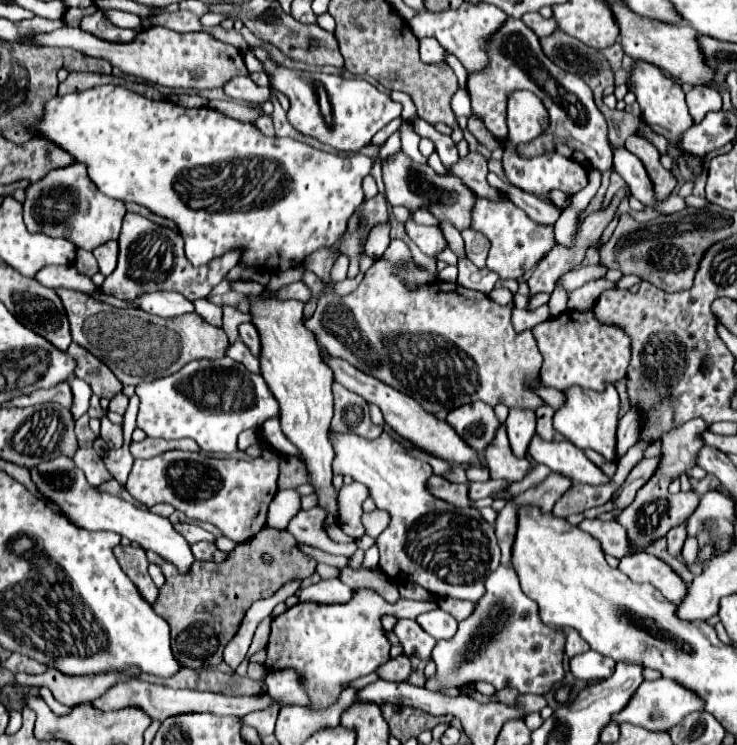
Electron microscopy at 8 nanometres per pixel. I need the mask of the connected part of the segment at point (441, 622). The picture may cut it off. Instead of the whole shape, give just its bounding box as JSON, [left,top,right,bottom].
[417,608,457,640]

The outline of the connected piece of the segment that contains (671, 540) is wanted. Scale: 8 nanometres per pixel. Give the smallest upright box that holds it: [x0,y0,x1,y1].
[667,522,685,556]

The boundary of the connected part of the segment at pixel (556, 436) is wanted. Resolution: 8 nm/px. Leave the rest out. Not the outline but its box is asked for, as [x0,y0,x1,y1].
[535,404,565,441]

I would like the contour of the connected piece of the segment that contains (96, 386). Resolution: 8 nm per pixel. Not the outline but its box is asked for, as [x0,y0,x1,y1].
[67,342,121,398]

